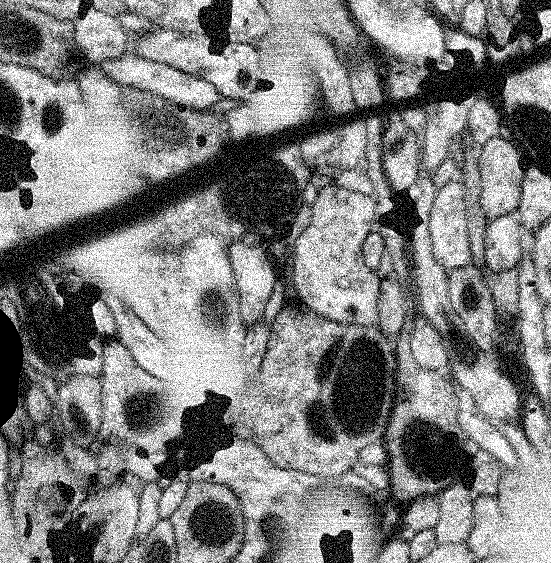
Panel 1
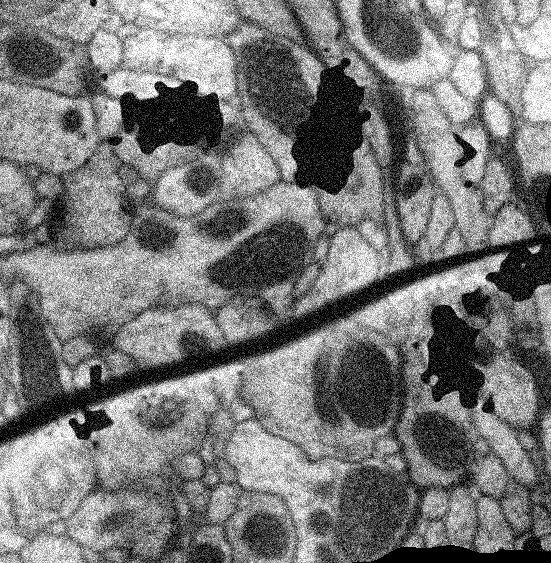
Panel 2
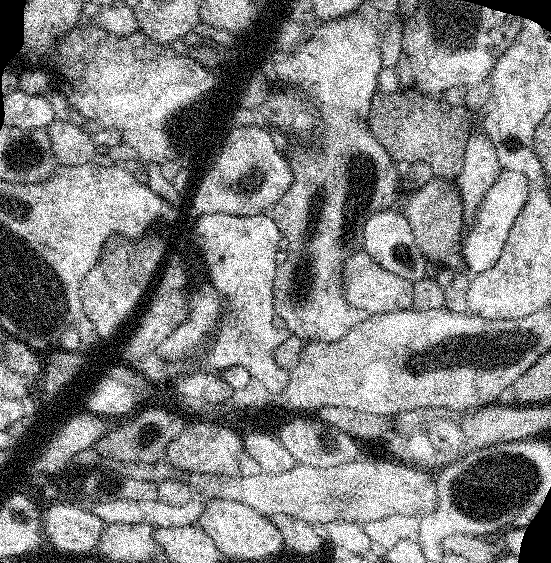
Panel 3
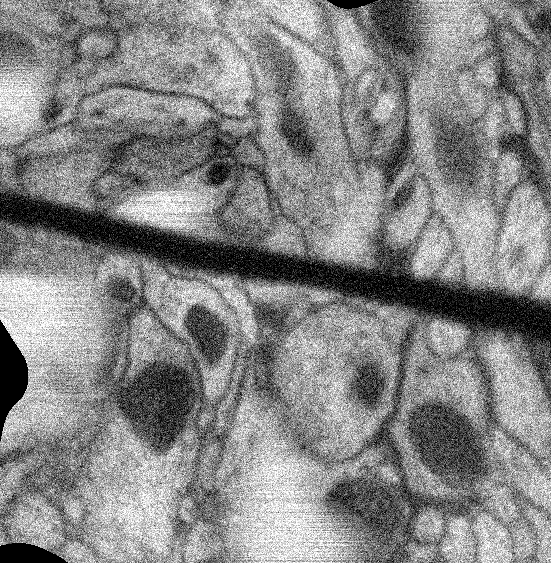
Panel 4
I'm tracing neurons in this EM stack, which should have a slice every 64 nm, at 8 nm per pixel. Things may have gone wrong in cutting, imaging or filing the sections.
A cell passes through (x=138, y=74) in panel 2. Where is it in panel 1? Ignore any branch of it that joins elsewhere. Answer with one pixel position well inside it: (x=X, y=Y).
(x=195, y=94)

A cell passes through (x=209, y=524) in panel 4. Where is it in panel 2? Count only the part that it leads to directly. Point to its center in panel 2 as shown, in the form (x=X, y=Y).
(x=224, y=497)

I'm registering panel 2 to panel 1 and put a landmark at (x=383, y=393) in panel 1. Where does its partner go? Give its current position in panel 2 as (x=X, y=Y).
(x=386, y=392)

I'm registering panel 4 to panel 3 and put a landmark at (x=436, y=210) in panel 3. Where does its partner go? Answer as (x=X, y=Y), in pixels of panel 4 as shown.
(x=153, y=157)

